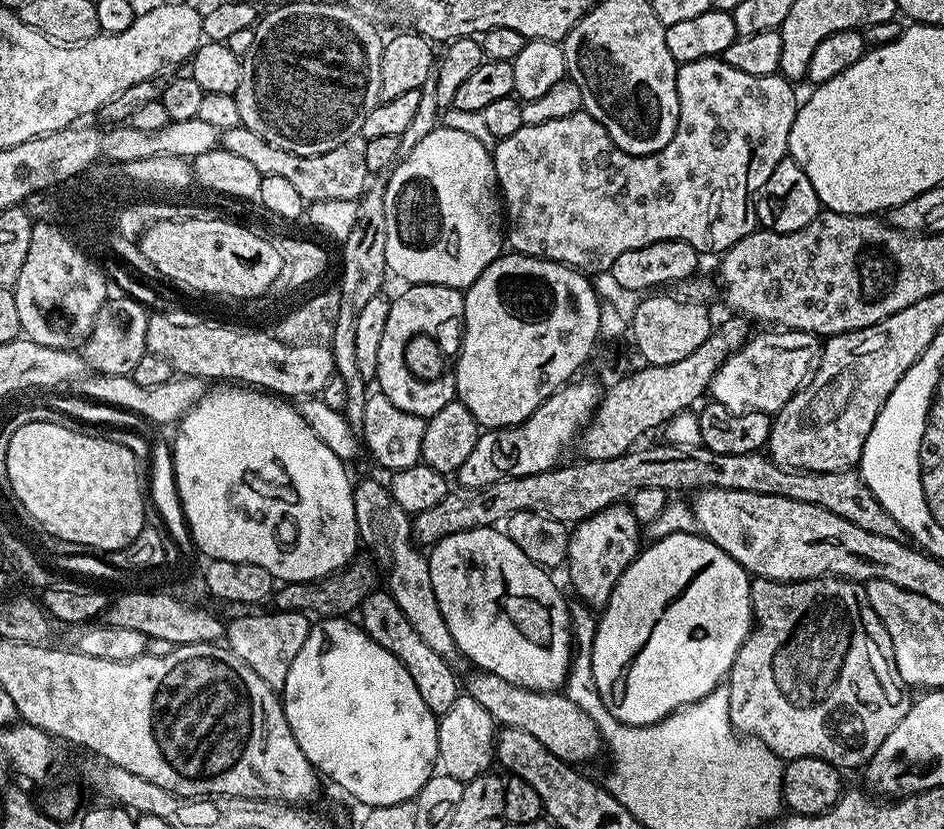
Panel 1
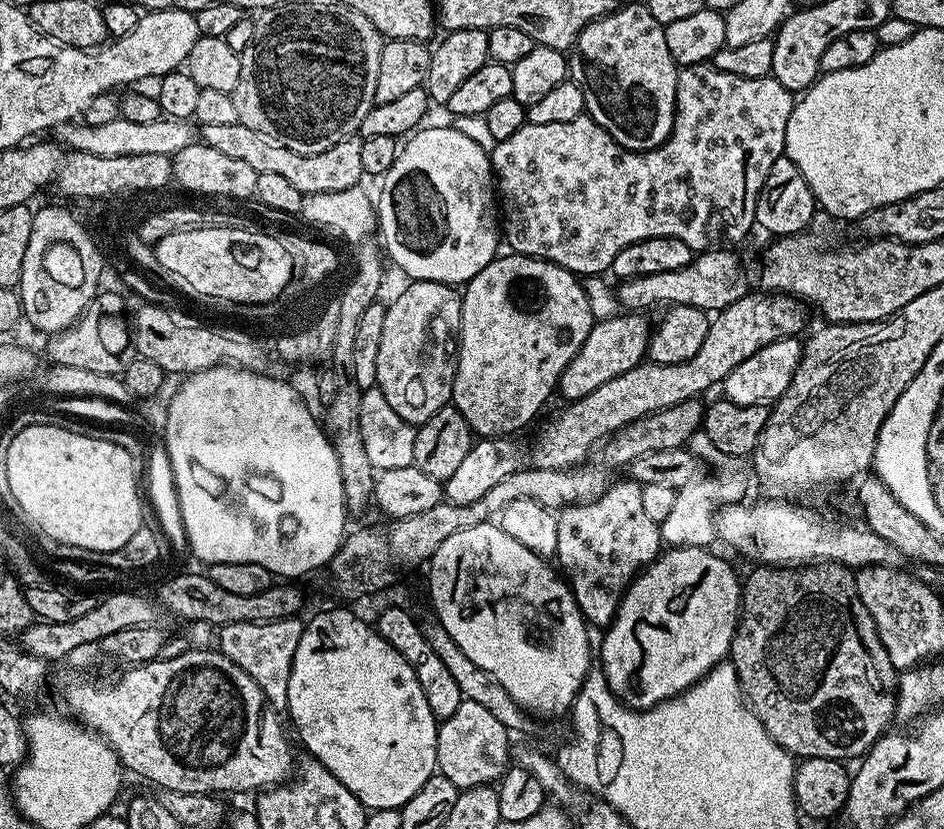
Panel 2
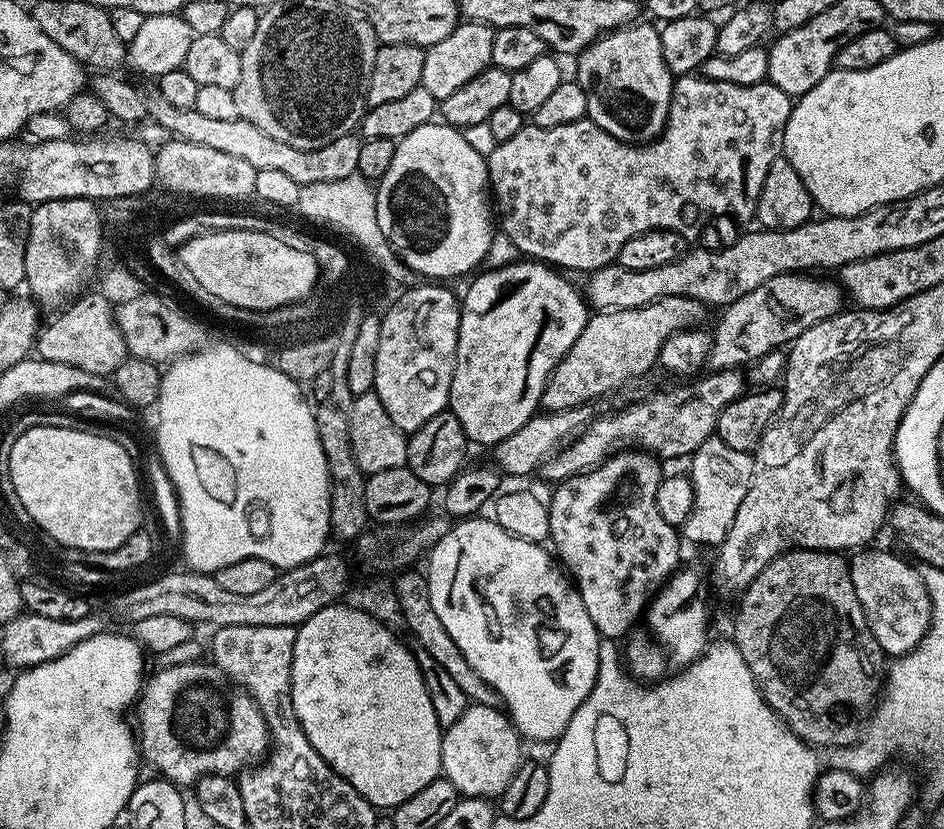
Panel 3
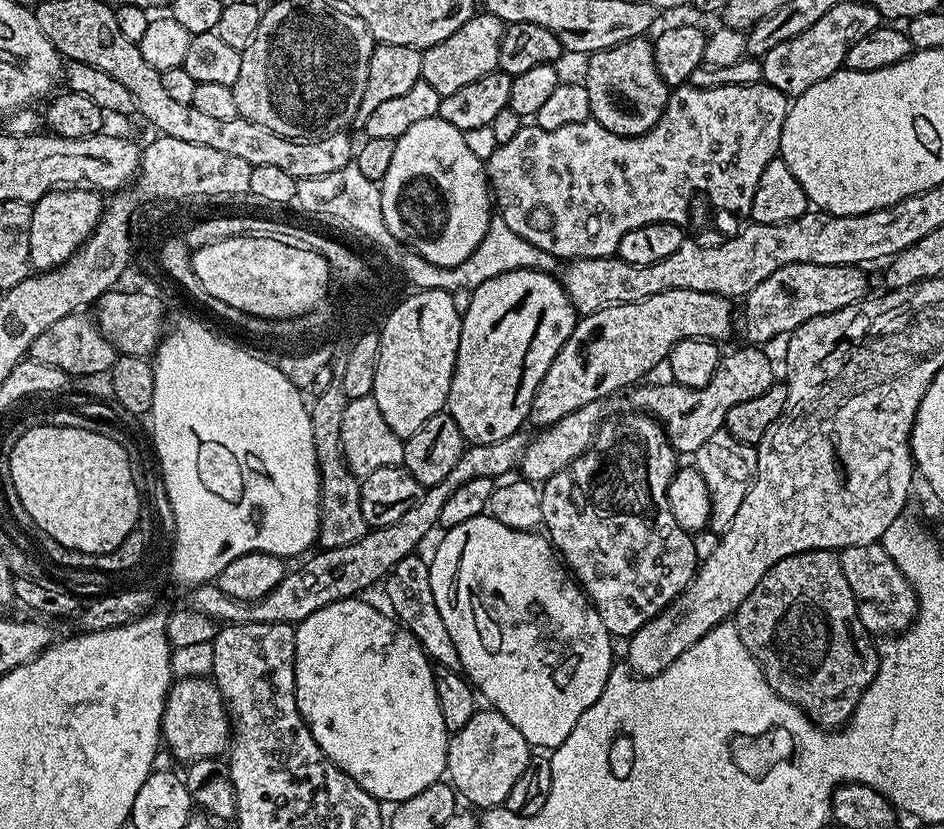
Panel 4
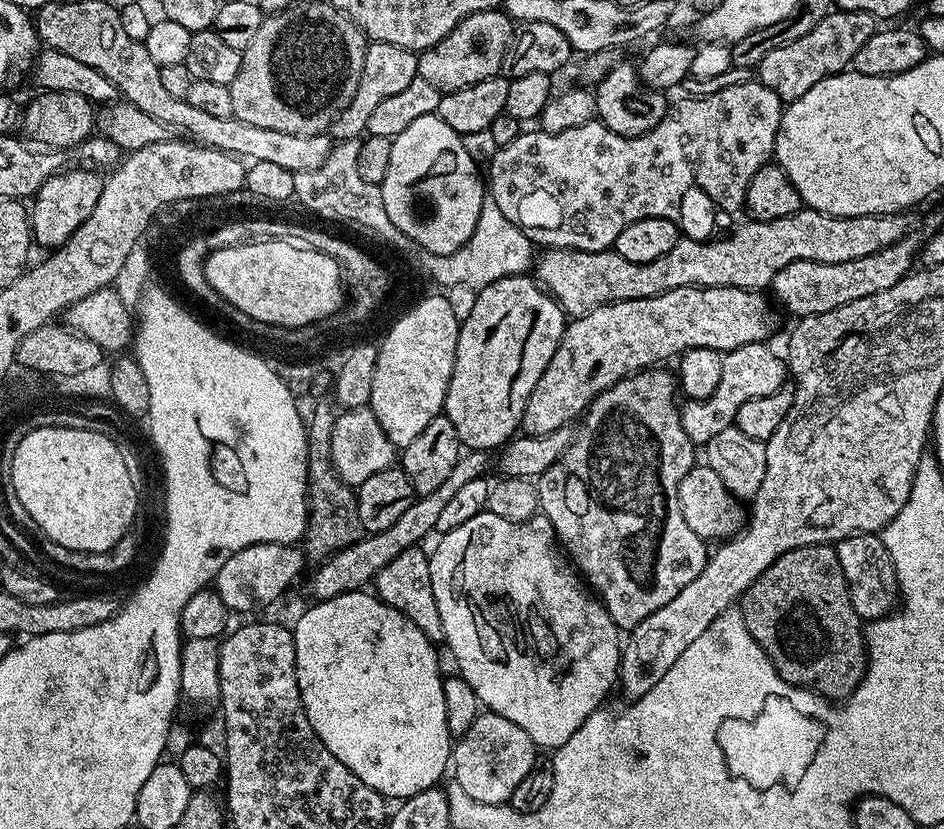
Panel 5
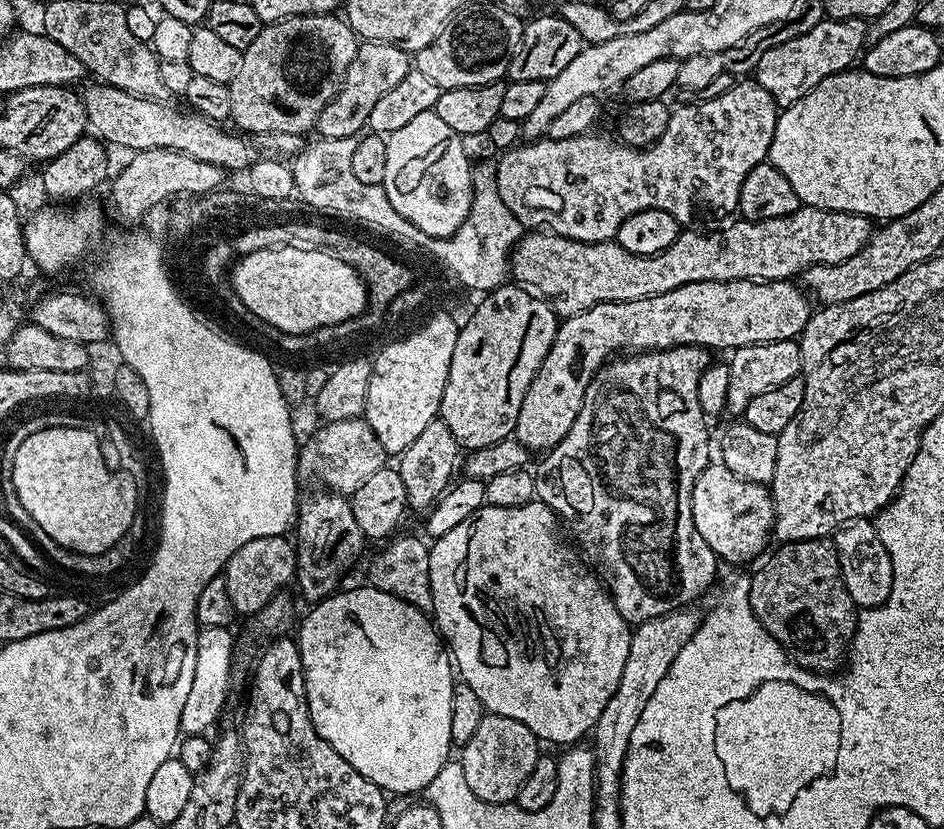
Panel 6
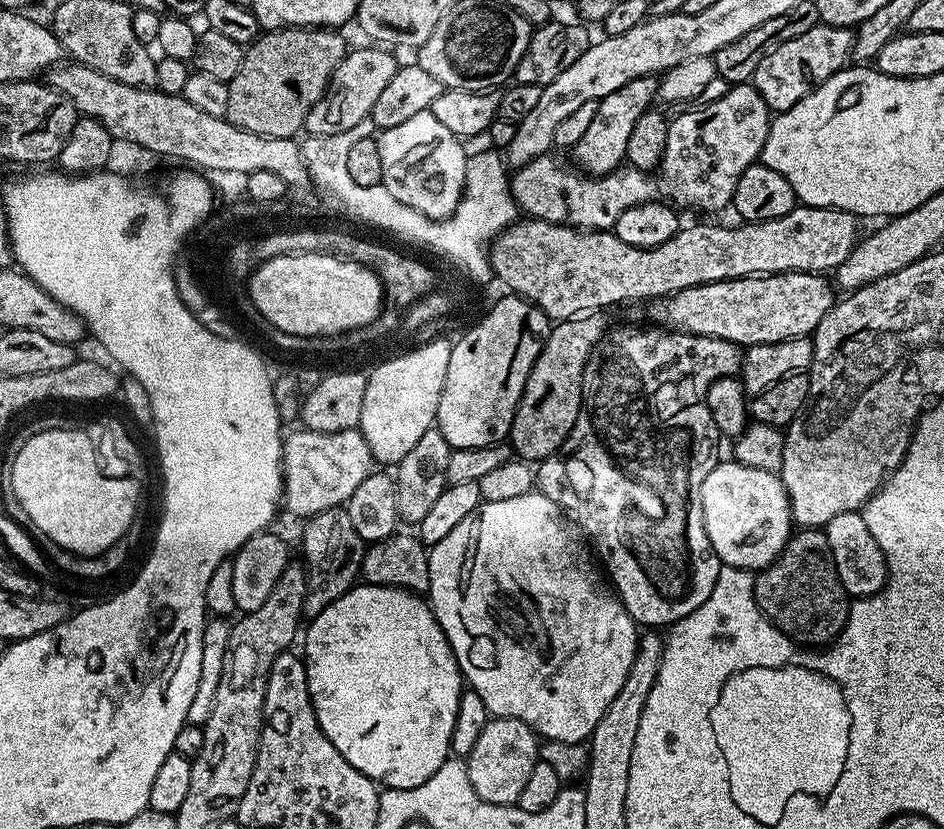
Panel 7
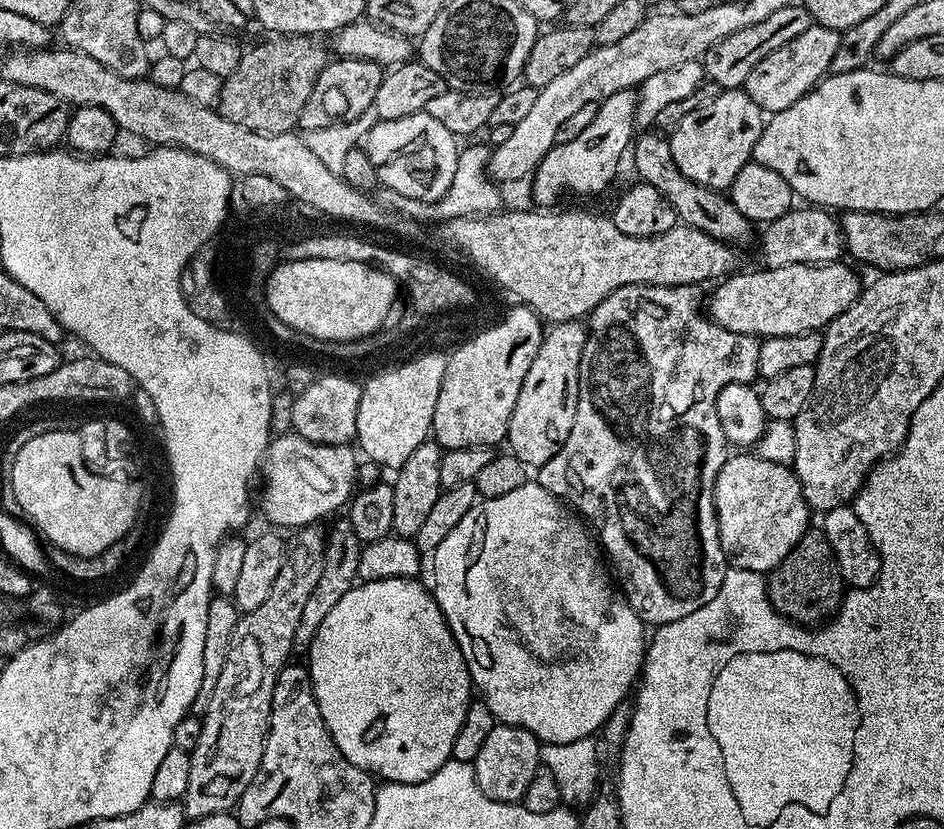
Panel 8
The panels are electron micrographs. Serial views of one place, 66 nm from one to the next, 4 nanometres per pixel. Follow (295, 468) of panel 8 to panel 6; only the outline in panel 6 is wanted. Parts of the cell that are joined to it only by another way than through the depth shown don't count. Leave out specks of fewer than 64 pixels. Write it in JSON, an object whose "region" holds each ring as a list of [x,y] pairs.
{"region":[[[361,418],[359,420],[333,420],[319,425],[321,428],[309,438],[303,441],[298,452],[298,472],[301,477],[308,480],[317,480],[317,485],[323,486],[329,492],[339,492],[341,496],[351,497],[353,492],[358,490],[372,477],[379,468],[385,467],[386,453],[382,442],[378,442],[378,434],[370,430],[368,421]]]}

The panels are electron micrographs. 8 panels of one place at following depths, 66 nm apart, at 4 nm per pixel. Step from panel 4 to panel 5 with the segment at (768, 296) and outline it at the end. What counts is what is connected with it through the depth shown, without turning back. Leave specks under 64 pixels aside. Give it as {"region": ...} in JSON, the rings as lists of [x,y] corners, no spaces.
{"region":[[[909,234],[894,242],[894,246],[886,246],[874,254],[866,254],[866,258],[850,258],[850,262],[790,262],[790,266],[778,270],[771,282],[770,292],[778,304],[780,299],[780,304],[786,311],[793,312],[793,317],[826,314],[838,306],[846,306],[846,302],[858,302],[858,298],[870,298],[870,294],[890,290],[890,286],[913,271],[915,264],[912,263],[918,260],[921,248],[921,238]]]}

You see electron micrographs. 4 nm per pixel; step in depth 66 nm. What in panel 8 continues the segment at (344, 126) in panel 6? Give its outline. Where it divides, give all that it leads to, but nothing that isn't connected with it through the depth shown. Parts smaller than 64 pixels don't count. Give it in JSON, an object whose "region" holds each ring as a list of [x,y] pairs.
{"region":[[[333,59],[322,70],[322,74],[318,74],[318,82],[314,82],[314,90],[310,90],[306,106],[302,106],[299,127],[304,132],[313,132],[342,122],[354,122],[358,114],[372,107],[374,94],[378,94],[378,86],[382,86],[384,74],[385,69],[381,65],[369,60]]]}

